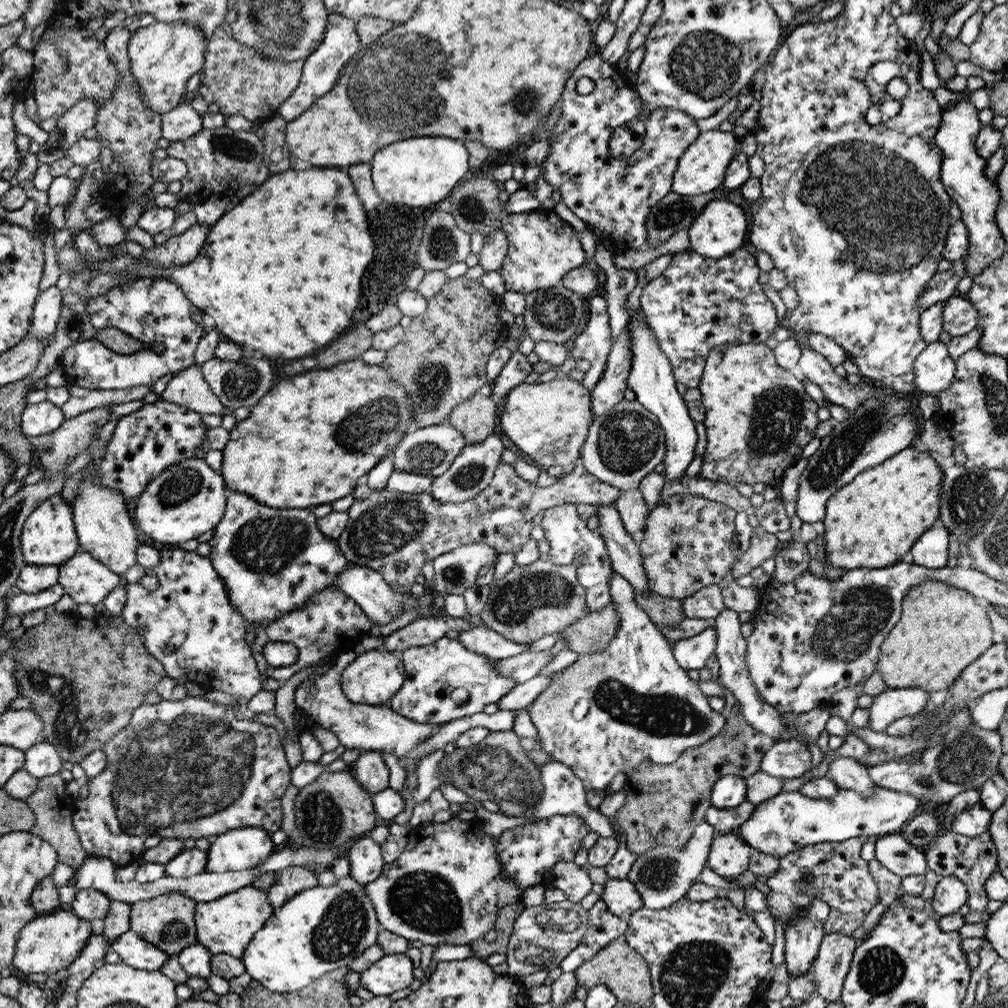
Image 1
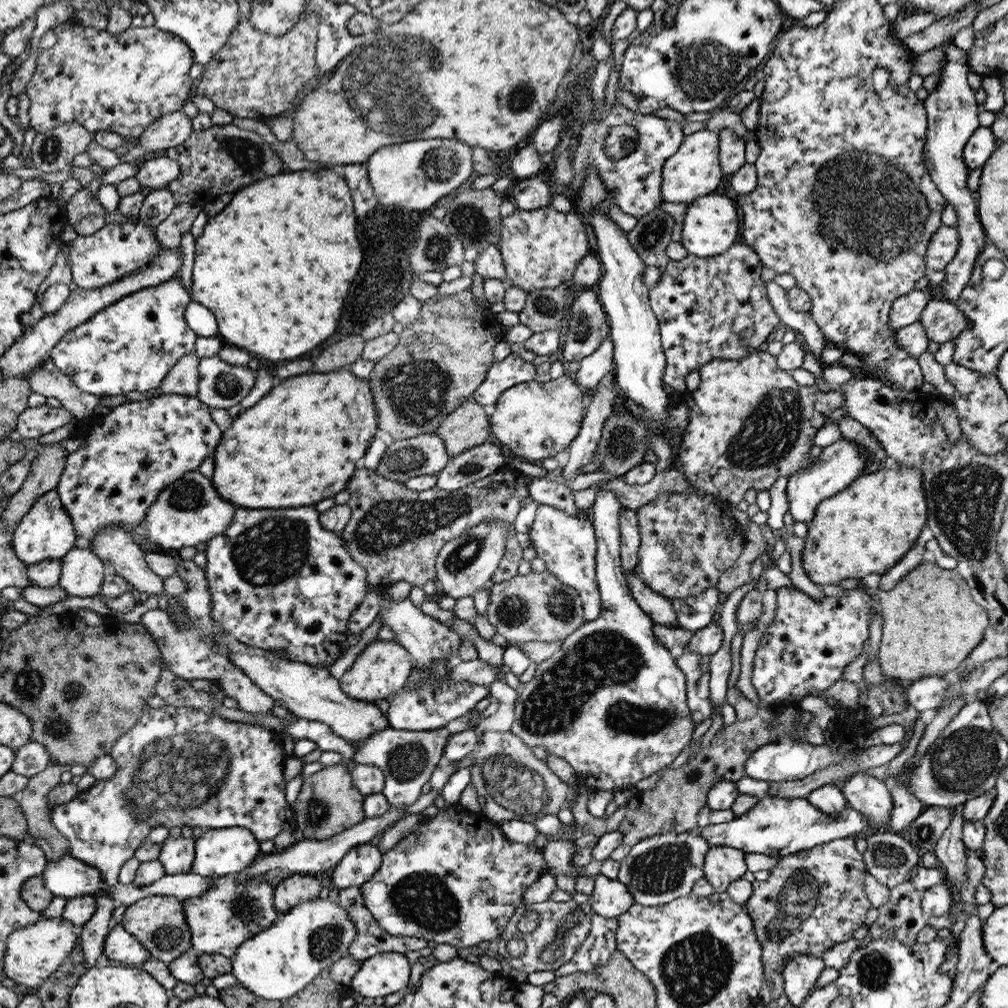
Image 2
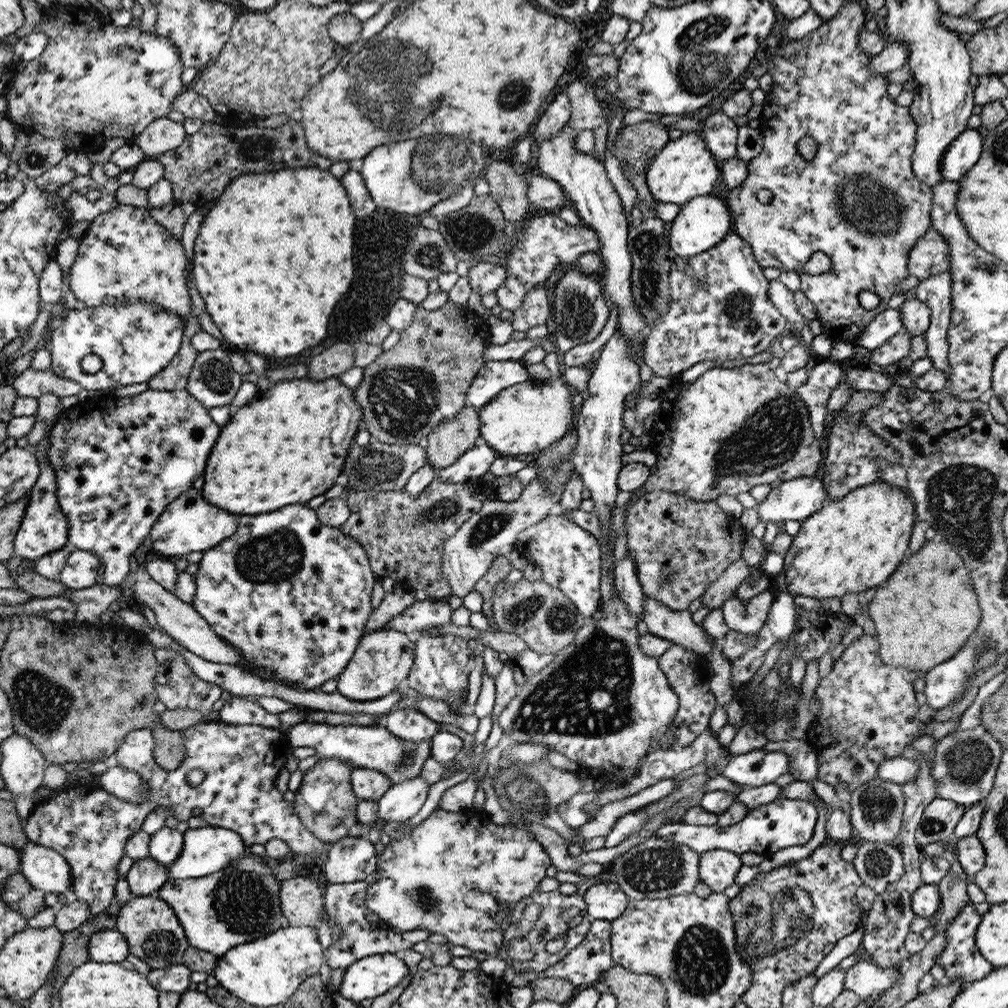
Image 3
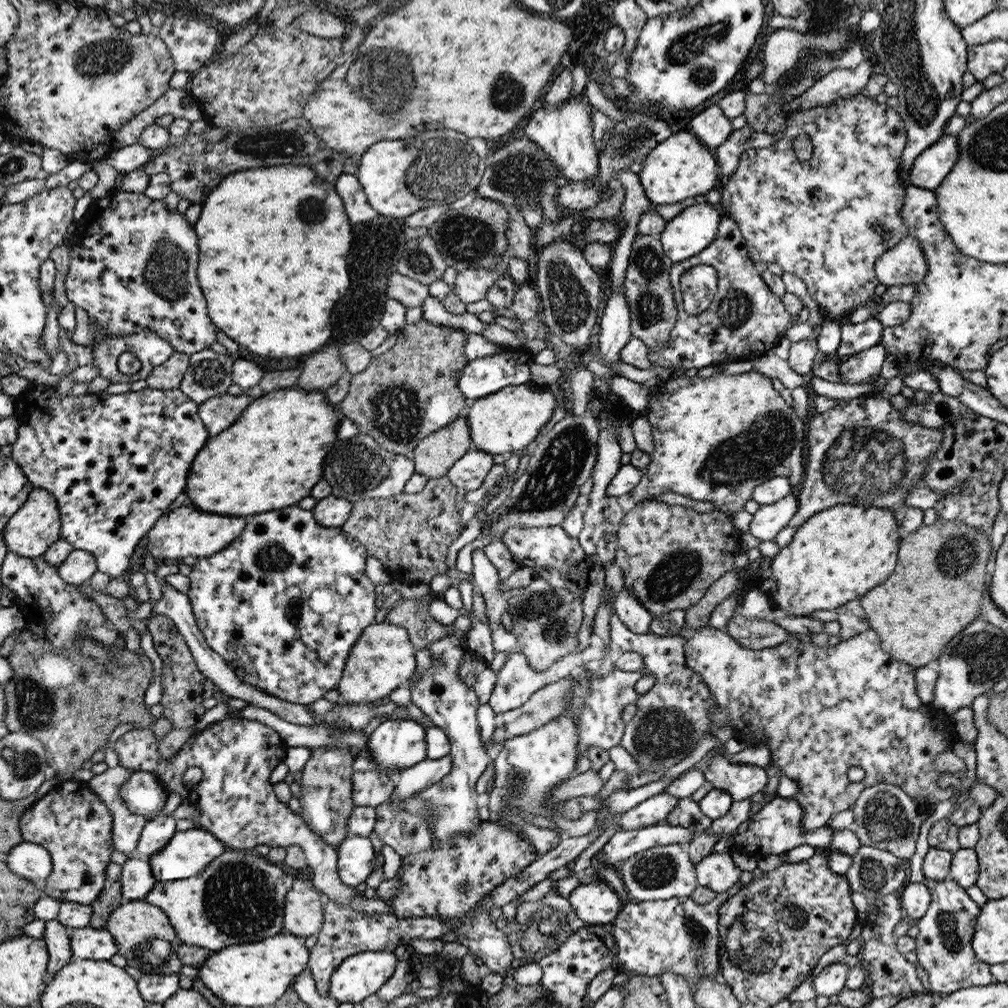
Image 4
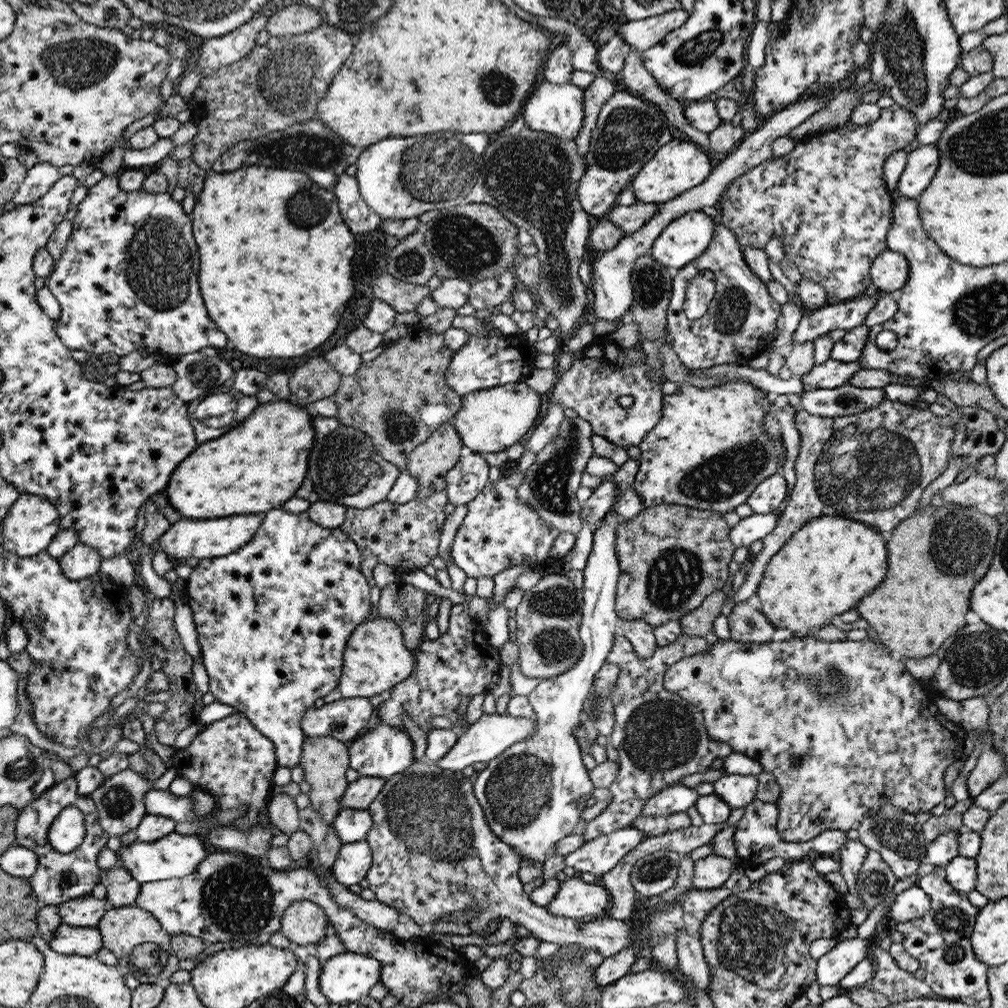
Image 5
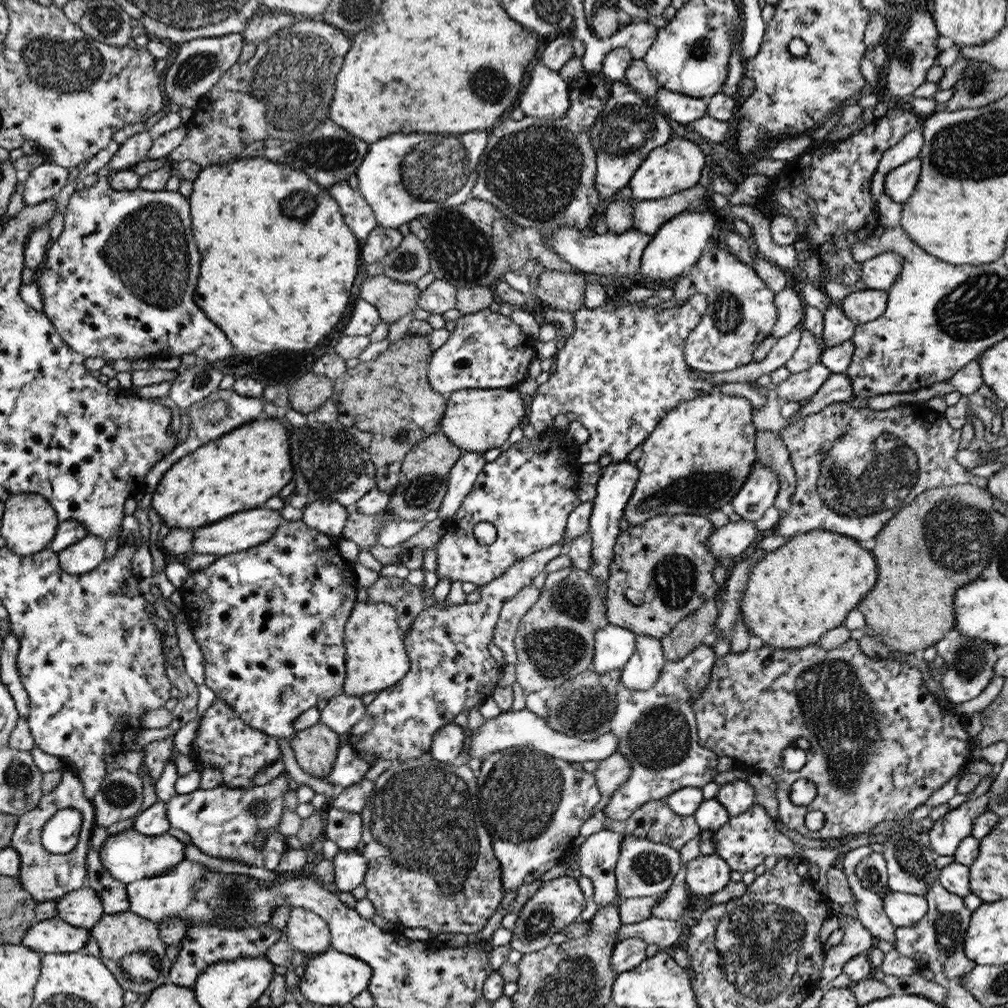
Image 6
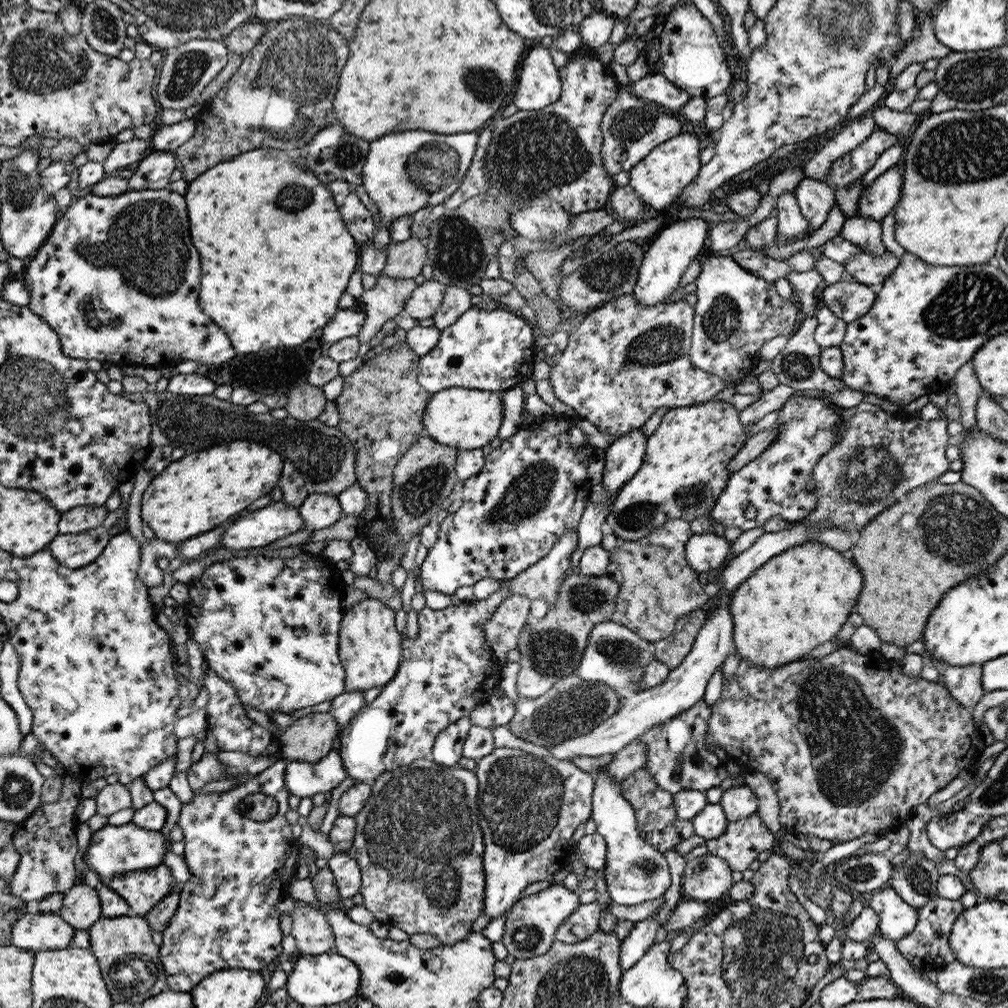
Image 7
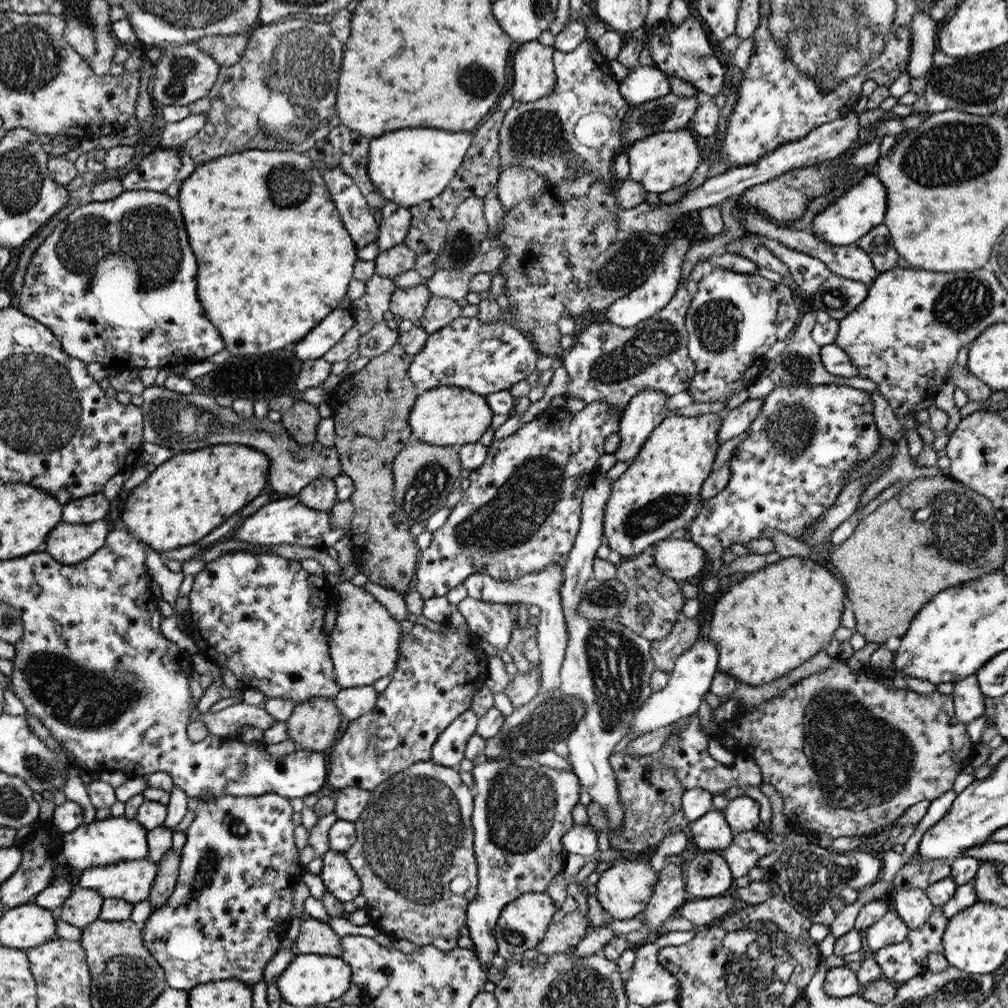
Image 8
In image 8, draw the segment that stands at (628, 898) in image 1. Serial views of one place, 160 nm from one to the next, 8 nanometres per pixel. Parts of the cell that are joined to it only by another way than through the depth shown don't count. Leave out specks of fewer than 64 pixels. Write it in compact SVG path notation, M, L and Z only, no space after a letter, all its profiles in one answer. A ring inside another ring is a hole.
M528 892L504 905L495 926L497 955L504 957L508 963L513 959L520 959L526 950L537 950L537 944L546 935L550 918L556 912L554 901L545 892Z

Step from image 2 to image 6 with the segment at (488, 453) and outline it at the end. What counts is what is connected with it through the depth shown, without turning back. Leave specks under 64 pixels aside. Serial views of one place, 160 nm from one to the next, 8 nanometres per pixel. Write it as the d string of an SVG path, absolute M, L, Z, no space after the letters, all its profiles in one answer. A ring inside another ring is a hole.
M465 451L456 461L447 479L447 491L438 510L438 520L445 522L456 514L486 463L482 453L470 451Z

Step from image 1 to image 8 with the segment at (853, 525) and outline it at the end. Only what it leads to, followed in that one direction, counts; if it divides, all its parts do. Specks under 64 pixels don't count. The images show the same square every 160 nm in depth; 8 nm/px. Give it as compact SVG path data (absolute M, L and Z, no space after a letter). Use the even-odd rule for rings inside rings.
M801 556L783 557L782 560L748 573L748 576L726 589L715 604L710 622L709 640L719 648L718 668L736 680L750 686L758 686L776 680L811 656L825 649L840 628L840 617L847 598L844 583L834 577L821 563Z

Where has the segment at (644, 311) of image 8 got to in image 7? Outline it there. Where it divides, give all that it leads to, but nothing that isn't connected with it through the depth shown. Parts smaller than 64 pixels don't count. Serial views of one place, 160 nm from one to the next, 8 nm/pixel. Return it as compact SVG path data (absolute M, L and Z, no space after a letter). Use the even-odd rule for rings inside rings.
M693 217L680 219L664 226L654 235L654 241L648 251L644 252L642 263L638 268L637 284L633 291L635 300L641 306L664 303L664 300L676 291L690 262L707 250L704 241L708 240L708 238L706 239L708 228L711 228L711 225L704 219Z

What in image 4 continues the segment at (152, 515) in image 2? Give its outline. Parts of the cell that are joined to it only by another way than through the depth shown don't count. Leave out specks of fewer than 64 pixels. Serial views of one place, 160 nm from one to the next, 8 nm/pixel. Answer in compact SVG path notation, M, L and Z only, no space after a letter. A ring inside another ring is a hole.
M192 504L181 505L173 509L168 515L162 515L155 527L148 532L148 552L154 558L186 558L196 556L198 559L212 556L223 550L240 538L247 528L247 520L244 518L228 518L228 516L216 516L210 512L202 512Z

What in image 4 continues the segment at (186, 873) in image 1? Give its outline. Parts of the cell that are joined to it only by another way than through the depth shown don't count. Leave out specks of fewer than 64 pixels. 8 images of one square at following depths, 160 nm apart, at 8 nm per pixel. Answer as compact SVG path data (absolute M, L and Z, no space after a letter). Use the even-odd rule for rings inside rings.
M171 814L156 815L153 819L146 820L131 858L146 859L164 848L175 835L176 821Z

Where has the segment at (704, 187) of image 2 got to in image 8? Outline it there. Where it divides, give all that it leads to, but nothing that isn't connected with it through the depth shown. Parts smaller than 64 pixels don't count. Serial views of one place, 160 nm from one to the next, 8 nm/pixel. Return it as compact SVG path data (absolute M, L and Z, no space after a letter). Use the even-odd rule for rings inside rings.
M686 129L672 132L662 131L640 137L627 148L627 154L630 166L628 178L639 182L647 192L656 194L668 192L688 182L702 161L696 137Z

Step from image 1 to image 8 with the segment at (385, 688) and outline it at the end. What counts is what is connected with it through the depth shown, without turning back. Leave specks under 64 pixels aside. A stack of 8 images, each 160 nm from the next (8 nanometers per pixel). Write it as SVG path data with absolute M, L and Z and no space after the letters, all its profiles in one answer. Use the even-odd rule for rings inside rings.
M351 581L337 585L340 598L336 623L329 634L331 659L335 665L335 680L342 689L373 685L379 678L392 674L399 660L398 642L401 625L372 594Z

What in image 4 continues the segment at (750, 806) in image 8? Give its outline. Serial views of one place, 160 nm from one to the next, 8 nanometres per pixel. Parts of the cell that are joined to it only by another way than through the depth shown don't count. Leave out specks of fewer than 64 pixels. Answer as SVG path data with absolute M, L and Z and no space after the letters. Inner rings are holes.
M718 750L704 771L705 780L714 789L728 793L732 801L742 801L763 790L768 784L768 773L765 768L752 764L730 763L727 755L721 756Z

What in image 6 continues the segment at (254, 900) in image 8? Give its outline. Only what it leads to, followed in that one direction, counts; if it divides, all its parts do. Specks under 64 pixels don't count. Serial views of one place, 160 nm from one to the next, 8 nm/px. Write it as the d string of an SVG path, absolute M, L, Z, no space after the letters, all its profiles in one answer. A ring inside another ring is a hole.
M284 770L278 778L265 785L252 787L252 790L232 790L222 784L214 790L196 790L192 794L178 794L174 799L164 803L171 826L180 828L190 835L191 844L200 852L221 858L222 860L240 860L240 862L264 870L276 871L280 858L286 852L286 844L282 842L279 831L282 812L284 812L284 796L288 790L288 773ZM264 802L268 806L264 815L256 817L251 814L256 804ZM260 832L266 834L261 847L254 845L254 838ZM270 922L251 927L234 928L228 925L192 925L187 927L186 936L179 944L178 958L172 963L170 982L186 987L194 987L197 979L208 967L221 960L239 958L264 958L268 948L280 938L280 929L272 928Z

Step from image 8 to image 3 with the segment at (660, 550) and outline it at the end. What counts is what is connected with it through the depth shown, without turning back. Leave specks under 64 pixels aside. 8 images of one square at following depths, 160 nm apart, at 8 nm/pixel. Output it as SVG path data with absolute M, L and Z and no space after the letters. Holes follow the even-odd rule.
M817 474L815 476L800 476L781 483L777 488L773 488L761 503L757 503L756 509L759 520L766 524L788 520L801 522L812 516L812 513L820 510L827 501L825 484L820 474Z

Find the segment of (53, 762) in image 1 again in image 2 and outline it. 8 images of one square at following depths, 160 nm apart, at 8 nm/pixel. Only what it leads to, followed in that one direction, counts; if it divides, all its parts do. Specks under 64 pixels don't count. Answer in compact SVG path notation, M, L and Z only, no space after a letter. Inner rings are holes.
M33 741L24 747L16 749L15 752L15 764L11 772L26 776L28 779L39 775L40 772L45 771L52 764L48 749L44 745Z

